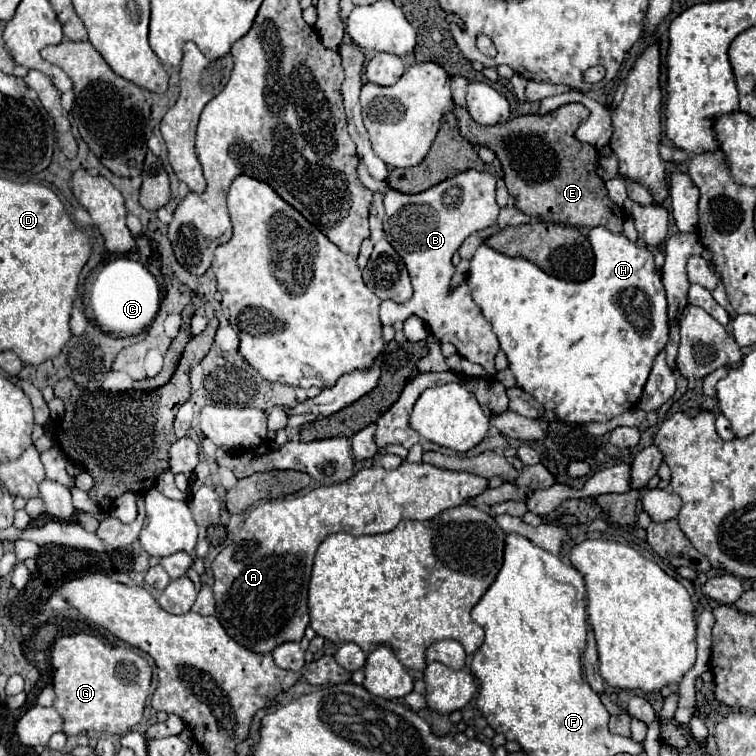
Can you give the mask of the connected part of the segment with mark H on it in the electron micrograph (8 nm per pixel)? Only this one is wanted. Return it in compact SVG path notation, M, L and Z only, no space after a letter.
M593 227L589 231L589 241L593 247L593 253L597 253L595 259L595 267L593 267L593 275L585 281L561 281L557 277L547 275L545 271L541 271L535 263L523 259L523 257L507 257L487 245L481 245L475 251L475 257L471 259L471 279L467 279L467 285L473 293L473 301L481 307L483 317L491 323L495 335L499 337L501 349L507 355L509 361L509 369L513 371L515 379L517 379L517 387L521 387L523 391L527 391L529 395L533 395L535 399L539 399L539 403L545 405L547 411L555 411L555 415L563 421L569 423L589 423L589 421L609 421L617 415L621 415L627 407L633 407L643 393L645 381L649 377L651 365L655 355L665 347L667 343L667 299L665 299L665 291L663 291L663 283L659 279L659 275L655 273L655 263L653 263L653 255L647 247L639 247L635 243L631 243L623 233L611 233L605 227Z

